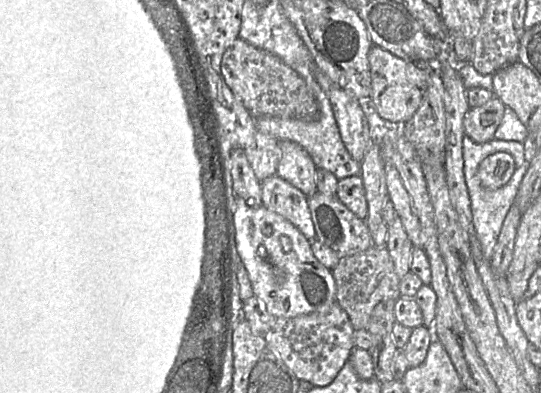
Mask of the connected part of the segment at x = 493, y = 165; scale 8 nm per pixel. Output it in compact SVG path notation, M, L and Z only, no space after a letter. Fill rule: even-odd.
M496 152L480 163L478 175L483 187L498 189L508 183L516 168L512 155Z

